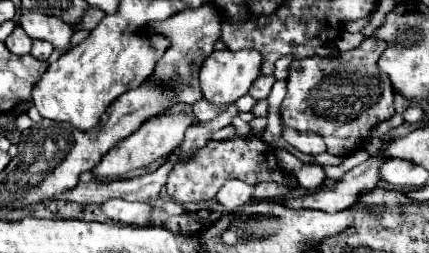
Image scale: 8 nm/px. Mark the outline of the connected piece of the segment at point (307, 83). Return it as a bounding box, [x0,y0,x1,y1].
[280,37,394,157]

